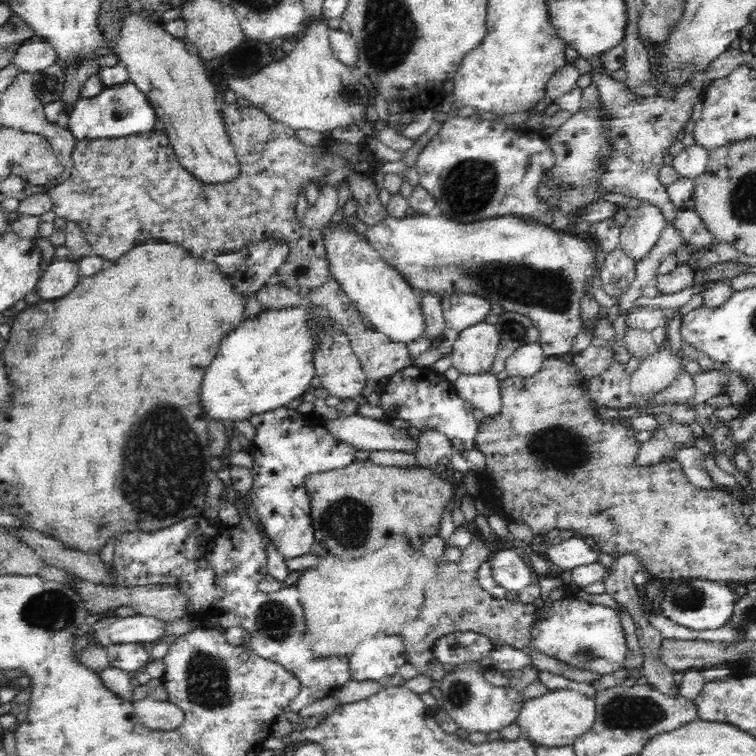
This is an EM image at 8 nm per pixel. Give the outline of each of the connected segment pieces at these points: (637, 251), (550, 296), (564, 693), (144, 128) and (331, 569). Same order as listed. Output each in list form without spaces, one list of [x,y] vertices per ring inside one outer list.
[[[640,201],[637,207],[630,206],[626,208],[629,218],[621,227],[619,247],[637,263],[644,263],[647,254],[652,250],[652,247],[658,242],[662,229],[666,226],[667,220],[664,213],[647,201]]]
[[[440,213],[416,214],[402,219],[384,217],[364,233],[364,238],[376,250],[380,258],[396,269],[414,291],[446,295],[447,293],[475,293],[488,298],[491,304],[499,304],[504,311],[527,316],[539,329],[538,344],[546,357],[569,353],[572,340],[582,330],[580,300],[585,296],[584,286],[588,272],[601,262],[600,245],[586,234],[574,235],[544,223],[526,221],[518,215],[499,216],[478,222],[461,223]]]
[[[554,689],[542,696],[524,700],[515,722],[536,747],[552,749],[572,745],[581,733],[592,728],[595,720],[596,705],[593,698],[572,689]]]
[[[130,81],[120,86],[105,87],[100,95],[89,99],[80,97],[68,112],[64,124],[77,141],[109,139],[150,132],[157,114],[146,96]]]
[[[392,543],[392,546],[382,546],[380,550],[372,552],[372,554],[366,554],[366,556],[360,556],[360,558],[351,559],[337,559],[337,556],[317,556],[318,566],[316,568],[308,568],[308,570],[302,571],[300,577],[296,581],[296,588],[300,603],[302,603],[302,611],[304,611],[304,621],[306,625],[305,643],[309,644],[309,650],[312,651],[313,658],[327,658],[328,655],[342,655],[348,657],[356,650],[356,647],[364,640],[372,638],[376,635],[394,636],[400,635],[400,632],[404,629],[404,626],[408,623],[412,623],[418,616],[421,608],[424,604],[424,588],[429,581],[432,581],[437,576],[437,565],[440,565],[442,561],[446,561],[447,557],[444,555],[442,558],[427,558],[422,555],[422,548],[411,548],[408,543]]]

